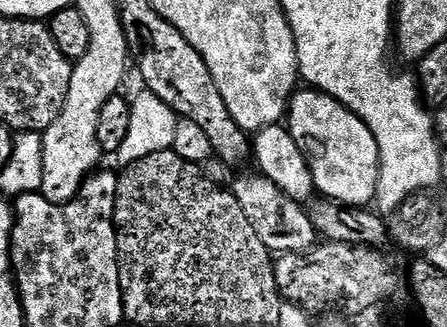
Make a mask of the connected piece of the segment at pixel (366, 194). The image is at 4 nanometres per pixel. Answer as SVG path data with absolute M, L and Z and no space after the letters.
M316 90L294 91L289 98L287 109L287 129L302 151L306 166L309 167L313 187L324 199L344 204L346 208L365 208L372 200L378 199L377 183L381 177L381 159L375 134L354 112L347 110L335 98Z

